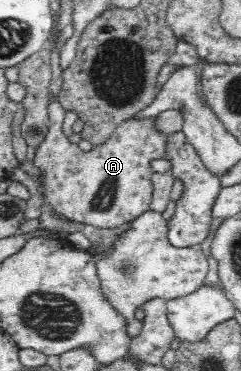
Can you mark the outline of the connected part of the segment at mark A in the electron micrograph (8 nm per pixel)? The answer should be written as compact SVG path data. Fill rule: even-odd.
M58 102L48 104L49 132L39 149L36 149L34 166L39 168L44 179L44 193L46 202L53 208L53 212L68 221L90 224L97 228L115 228L123 223L132 221L144 212L151 211L154 184L151 168L153 160L165 158L168 135L159 131L157 120L159 116L133 118L118 124L111 136L99 146L93 147L89 152L83 152L78 144L71 142L61 129L65 120L65 110Z

